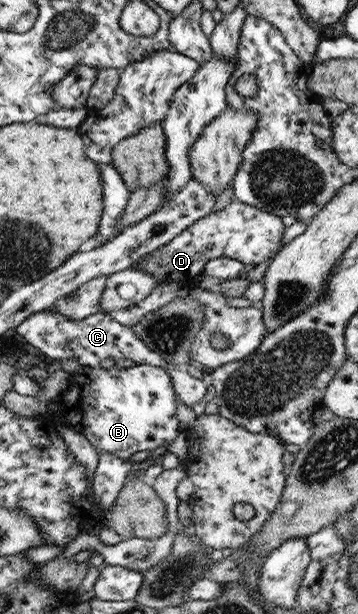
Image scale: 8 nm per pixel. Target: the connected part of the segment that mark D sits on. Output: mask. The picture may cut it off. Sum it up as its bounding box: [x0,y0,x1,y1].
[131,200,285,290]

